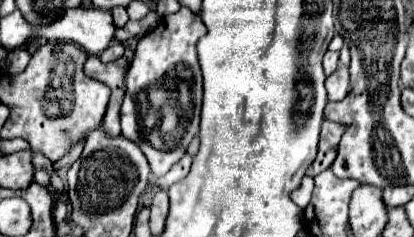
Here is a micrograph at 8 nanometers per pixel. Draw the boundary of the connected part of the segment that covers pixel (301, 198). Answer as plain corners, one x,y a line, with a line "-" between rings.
303,177
301,187
293,193
293,201
295,201
295,203
297,203
302,210
309,205
311,191
313,191
313,179
311,179
311,177

